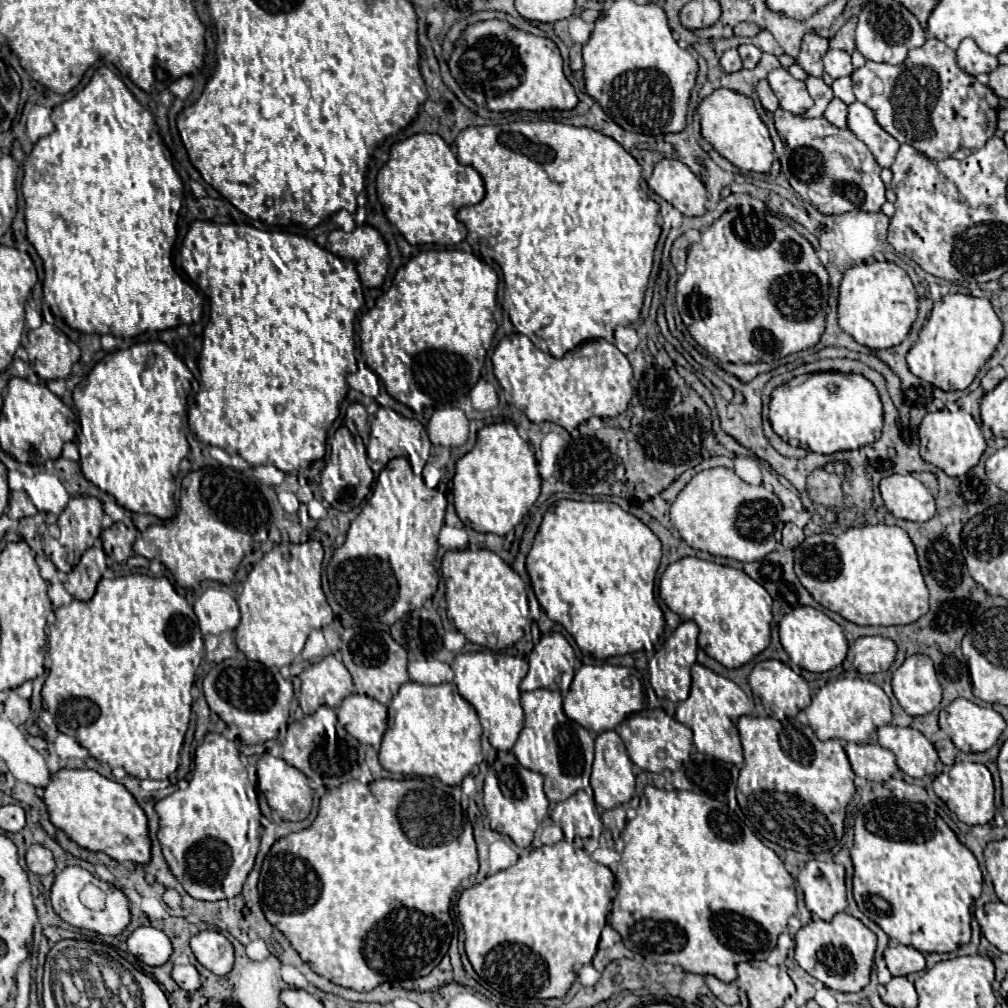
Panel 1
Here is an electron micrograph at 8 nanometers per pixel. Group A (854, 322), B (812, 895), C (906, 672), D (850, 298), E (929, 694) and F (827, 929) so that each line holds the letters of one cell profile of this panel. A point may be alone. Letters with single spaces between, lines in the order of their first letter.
A D
B
C E
F

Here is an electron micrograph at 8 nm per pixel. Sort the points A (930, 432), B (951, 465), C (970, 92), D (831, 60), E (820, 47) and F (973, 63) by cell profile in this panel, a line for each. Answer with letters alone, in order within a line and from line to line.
A B
C
D
E
F

